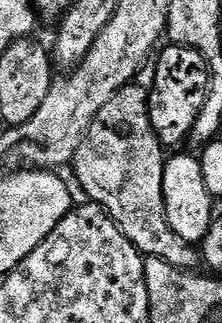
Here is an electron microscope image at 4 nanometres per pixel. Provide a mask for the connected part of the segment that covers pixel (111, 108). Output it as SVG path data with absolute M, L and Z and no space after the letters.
M130 84L115 92L115 96L99 108L99 116L95 116L83 144L79 144L79 152L75 152L71 171L84 197L97 202L112 216L113 223L140 254L193 272L202 265L203 258L194 243L185 242L183 236L175 236L167 224L163 200L167 150L155 136L155 128L151 128L149 91L144 85L137 85Z

